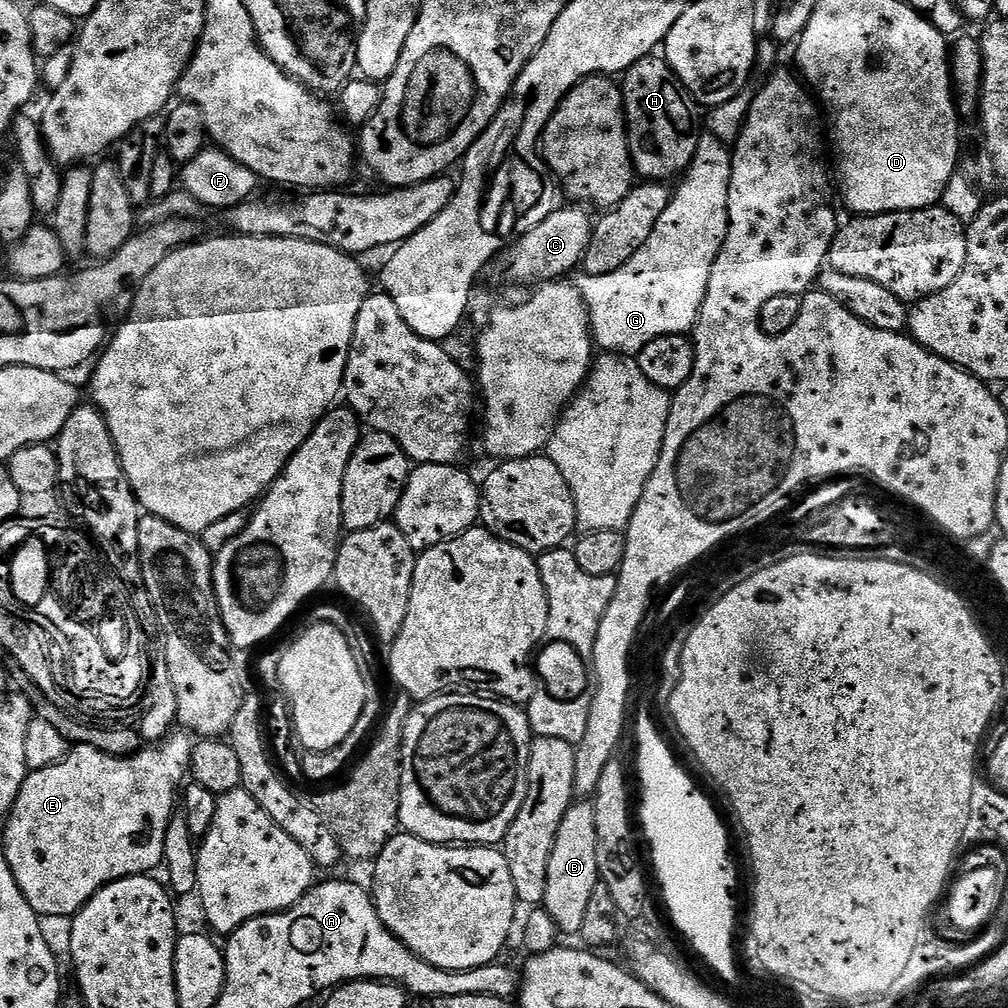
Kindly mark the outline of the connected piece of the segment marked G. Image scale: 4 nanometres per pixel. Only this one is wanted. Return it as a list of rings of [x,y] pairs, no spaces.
[[[709,134],[700,136],[694,158],[681,182],[672,192],[672,200],[662,210],[662,216],[646,238],[645,244],[635,252],[626,266],[618,266],[614,274],[586,275],[577,273],[576,289],[582,294],[591,322],[593,343],[605,353],[613,356],[635,357],[642,346],[663,336],[683,336],[691,333],[700,316],[706,290],[710,286],[710,274],[714,262],[726,242],[728,233],[728,191],[732,177],[732,154],[729,145]]]

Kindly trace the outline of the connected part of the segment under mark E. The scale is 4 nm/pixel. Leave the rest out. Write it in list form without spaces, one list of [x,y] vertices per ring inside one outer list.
[[[188,734],[176,735],[169,735],[159,746],[145,747],[135,756],[108,756],[96,748],[77,744],[63,760],[59,760],[54,766],[43,768],[37,772],[29,771],[26,782],[18,793],[18,800],[14,802],[12,811],[3,821],[5,824],[2,851],[6,854],[6,862],[10,862],[10,870],[14,870],[14,879],[18,882],[19,889],[22,890],[22,894],[26,894],[26,902],[30,902],[30,906],[34,906],[34,910],[39,916],[42,918],[48,918],[48,916],[71,918],[84,907],[86,902],[90,902],[90,898],[94,898],[94,894],[98,894],[98,890],[102,890],[107,884],[112,884],[115,880],[121,880],[127,876],[155,873],[155,868],[159,869],[163,865],[166,826],[170,826],[173,815],[177,811],[178,793],[185,783],[186,773],[192,763],[193,737]]]

